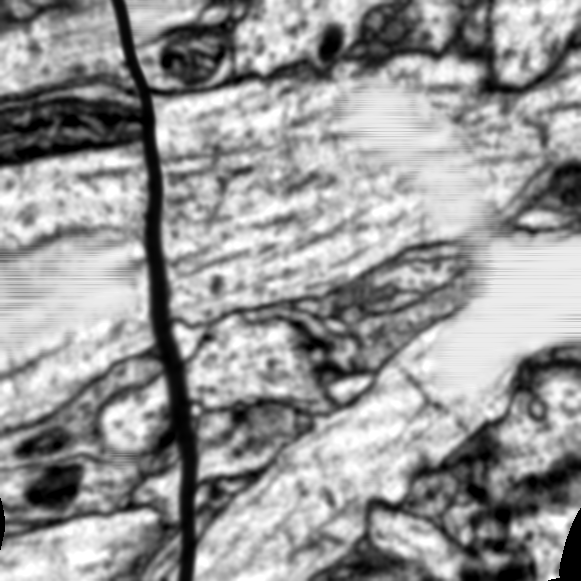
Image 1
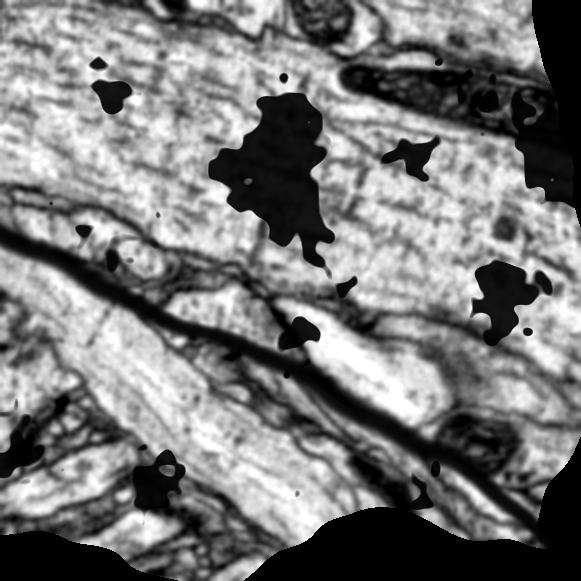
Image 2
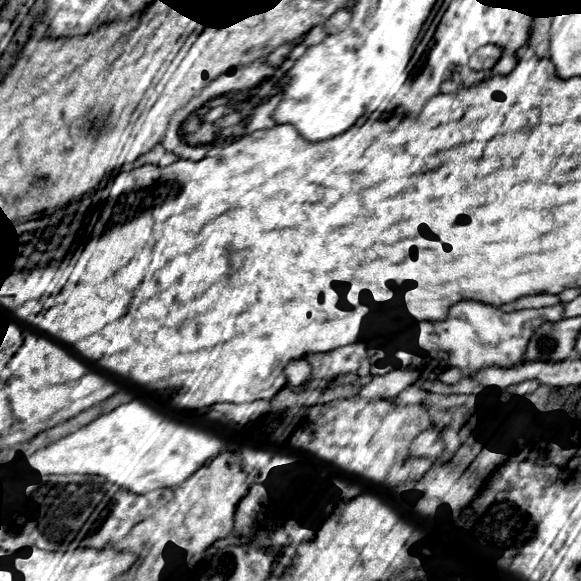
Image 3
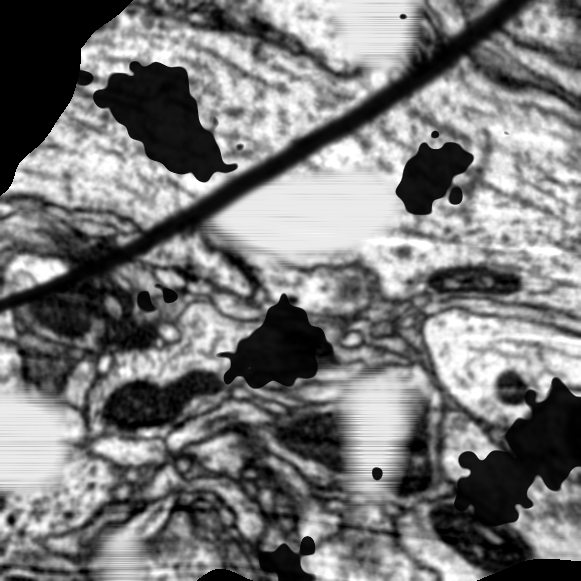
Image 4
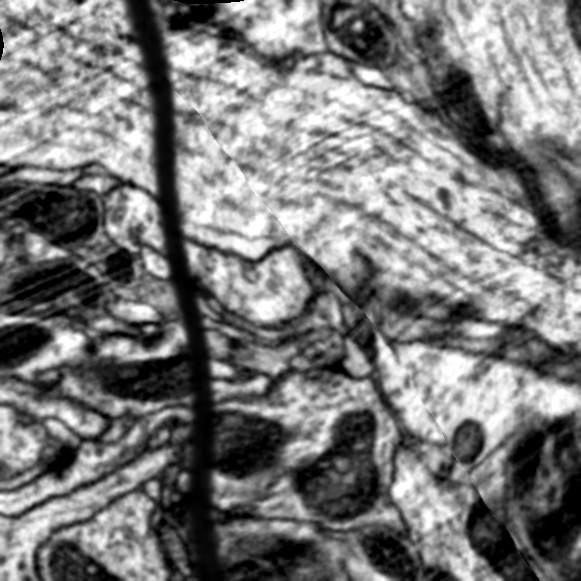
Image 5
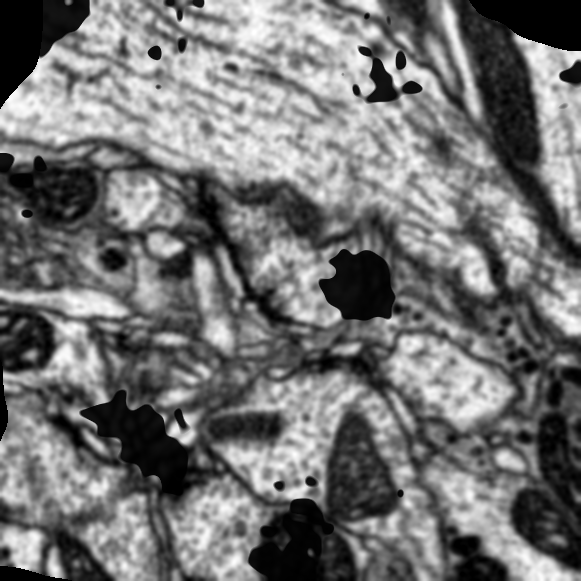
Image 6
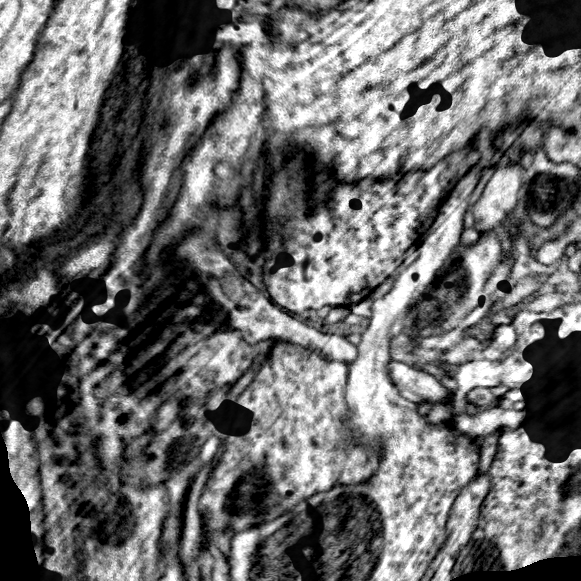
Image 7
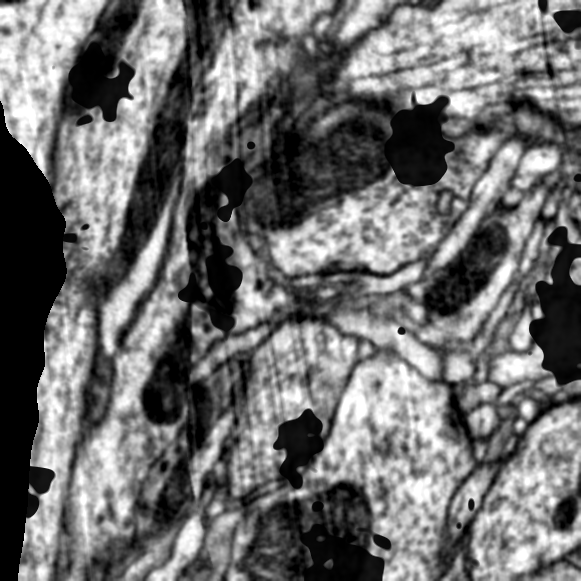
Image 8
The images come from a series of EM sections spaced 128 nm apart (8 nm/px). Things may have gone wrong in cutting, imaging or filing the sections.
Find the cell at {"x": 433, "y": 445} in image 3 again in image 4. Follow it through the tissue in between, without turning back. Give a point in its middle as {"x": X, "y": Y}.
{"x": 169, "y": 333}

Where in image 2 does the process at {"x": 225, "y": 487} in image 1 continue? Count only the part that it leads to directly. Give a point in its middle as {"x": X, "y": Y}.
{"x": 238, "y": 393}

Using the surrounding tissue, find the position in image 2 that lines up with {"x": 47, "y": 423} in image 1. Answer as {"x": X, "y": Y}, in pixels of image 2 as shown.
{"x": 485, "y": 368}

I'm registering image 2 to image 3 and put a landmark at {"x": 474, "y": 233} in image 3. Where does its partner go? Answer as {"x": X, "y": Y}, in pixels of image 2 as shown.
{"x": 64, "y": 114}

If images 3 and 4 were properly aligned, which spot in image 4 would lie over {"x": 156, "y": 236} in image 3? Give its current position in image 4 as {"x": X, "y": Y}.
{"x": 468, "y": 129}

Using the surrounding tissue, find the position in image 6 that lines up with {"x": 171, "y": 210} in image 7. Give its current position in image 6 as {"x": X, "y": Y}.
{"x": 456, "y": 224}

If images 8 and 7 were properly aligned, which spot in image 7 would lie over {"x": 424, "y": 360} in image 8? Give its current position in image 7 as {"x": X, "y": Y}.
{"x": 403, "y": 376}

